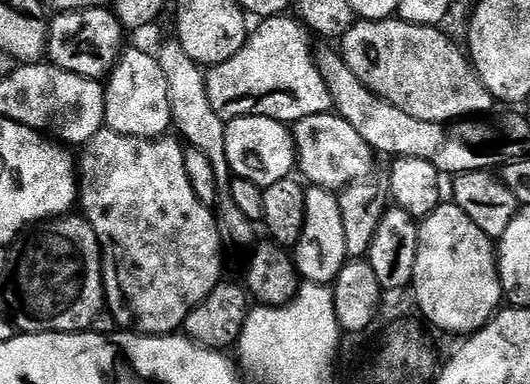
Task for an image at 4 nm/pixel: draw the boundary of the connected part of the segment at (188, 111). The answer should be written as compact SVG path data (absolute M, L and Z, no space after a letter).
M170 37L170 40L159 51L156 51L156 58L164 73L164 81L168 81L168 101L172 109L173 130L175 132L178 130L177 134L190 147L200 149L200 153L204 153L204 157L212 161L212 173L216 173L219 188L229 188L232 182L232 172L224 149L226 123L216 113L216 109L212 109L212 101L208 101L206 71L196 61L192 61L188 53L184 53L184 49L174 37Z

